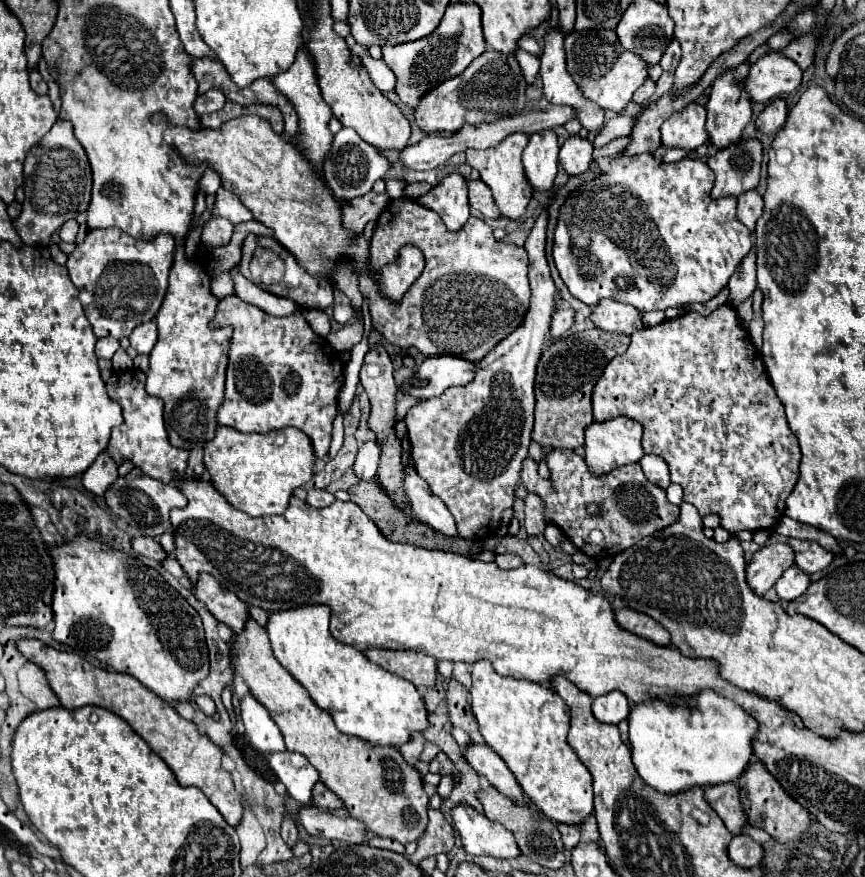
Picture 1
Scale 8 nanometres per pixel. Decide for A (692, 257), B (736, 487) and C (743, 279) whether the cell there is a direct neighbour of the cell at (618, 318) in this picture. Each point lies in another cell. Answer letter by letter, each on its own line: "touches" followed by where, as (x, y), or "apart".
A: touches (620, 301)
B: touches (637, 330)
C: apart

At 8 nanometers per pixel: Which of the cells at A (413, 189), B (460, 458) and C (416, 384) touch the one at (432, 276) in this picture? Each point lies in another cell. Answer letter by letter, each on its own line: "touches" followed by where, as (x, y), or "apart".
A: touches (409, 198)
B: touches (525, 314)
C: touches (452, 355)

